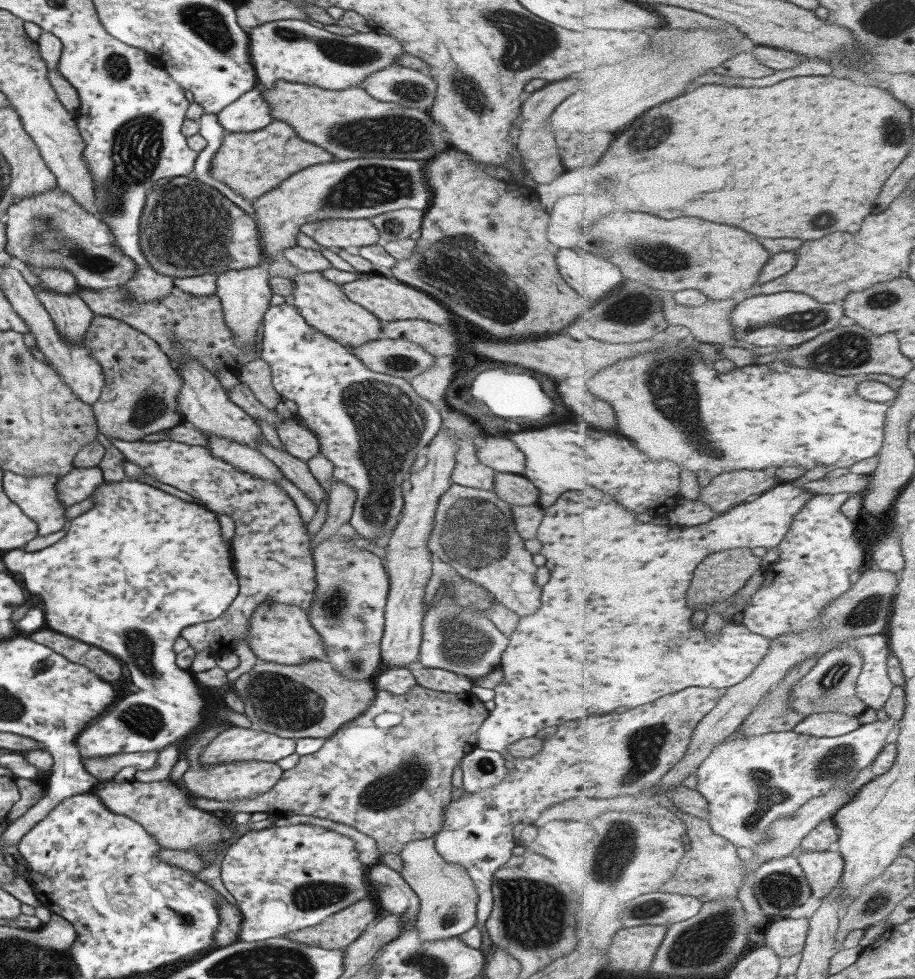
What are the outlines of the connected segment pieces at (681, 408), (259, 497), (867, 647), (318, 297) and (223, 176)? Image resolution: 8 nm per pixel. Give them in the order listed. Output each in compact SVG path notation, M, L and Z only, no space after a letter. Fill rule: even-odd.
M669 339L667 348L658 348L654 351L626 358L609 366L601 374L597 374L591 382L591 392L599 398L613 404L619 420L621 434L627 434L631 440L635 440L639 446L643 446L645 454L651 454L655 460L675 460L680 468L685 468L696 474L703 474L703 478L715 478L721 472L731 470L763 470L769 466L801 466L811 469L817 465L827 465L831 470L836 467L852 467L858 462L865 461L869 457L879 456L885 440L885 429L887 426L887 413L889 405L884 402L873 402L871 399L863 398L857 390L855 376L841 376L821 372L807 367L789 365L785 361L775 361L766 365L747 365L737 367L729 374L717 374L717 370L709 366L708 362L700 355L700 352L691 347L677 345L677 341Z
M107 437L107 440L121 452L124 460L142 468L144 474L182 490L207 510L225 514L235 522L235 540L229 546L238 593L219 618L181 629L180 637L194 648L195 653L207 649L217 658L226 650L233 651L237 640L246 642L248 618L253 609L267 599L298 606L306 612L316 585L311 537L307 535L293 501L283 489L270 480L239 472L238 468L220 458L213 458L206 446L191 446L169 439L145 442Z
M883 634L861 635L837 644L845 645L855 646L864 660L864 667L856 685L857 698L868 704L868 708L884 708L896 687L889 676L890 640Z
M301 272L293 276L293 290L289 301L299 312L299 316L321 334L335 339L344 347L359 346L364 342L380 338L380 326L382 324L373 314L364 310L361 306L350 302L343 294L342 288L325 280L319 272Z
M272 120L267 126L253 132L225 133L220 139L221 144L210 160L210 175L234 190L239 196L251 201L275 188L282 180L299 170L335 160L334 156L326 150L301 140L291 126L283 121Z

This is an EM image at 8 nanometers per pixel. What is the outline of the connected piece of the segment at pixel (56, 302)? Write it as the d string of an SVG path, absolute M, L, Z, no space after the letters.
M39 282L32 287L36 297L54 323L59 336L65 342L82 342L87 327L93 319L91 310L74 293L59 294L39 287Z

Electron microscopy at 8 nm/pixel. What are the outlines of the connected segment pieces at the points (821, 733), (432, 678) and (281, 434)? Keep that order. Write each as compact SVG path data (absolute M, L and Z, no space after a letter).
M833 710L814 712L808 715L804 722L801 722L794 731L802 734L809 734L817 737L845 736L861 727L859 718L845 713L837 713Z
M421 667L417 670L411 669L410 671L415 677L417 684L429 690L453 694L459 692L469 693L469 689L472 686L470 679L453 674L447 670Z
M291 418L279 423L276 426L276 433L281 448L299 460L307 461L318 452L318 440L314 434Z

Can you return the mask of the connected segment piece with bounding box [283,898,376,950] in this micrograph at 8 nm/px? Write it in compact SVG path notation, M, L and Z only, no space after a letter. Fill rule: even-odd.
M368 898L359 899L326 916L319 924L294 930L283 937L307 946L342 949L362 933L363 928L375 918L375 911Z

